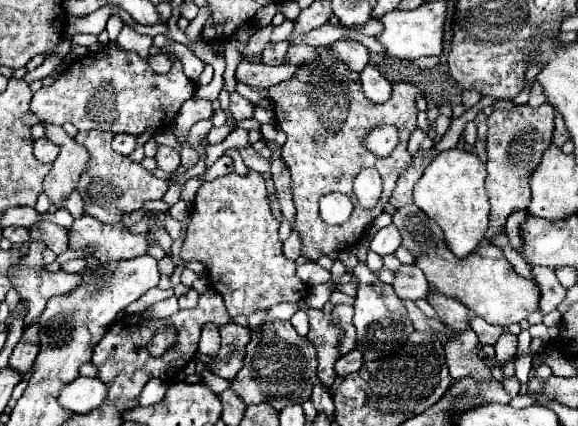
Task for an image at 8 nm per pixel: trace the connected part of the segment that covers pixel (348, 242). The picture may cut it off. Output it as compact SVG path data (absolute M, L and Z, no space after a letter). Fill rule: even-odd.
M320 48L320 60L316 64L300 66L300 70L290 80L268 88L268 98L272 100L276 122L288 136L286 144L282 146L282 160L292 174L292 200L296 206L292 230L298 232L300 242L304 236L300 256L316 262L324 254L340 252L354 246L358 242L358 232L366 230L366 226L384 212L400 170L404 170L404 166L408 166L412 158L408 152L408 138L412 130L416 130L418 108L414 104L414 98L418 94L418 88L406 82L398 82L392 84L392 98L388 102L370 102L362 94L360 76L348 70L344 62L340 62L336 56L332 56L328 48ZM380 124L394 124L400 132L400 144L388 158L376 158L362 146L364 134ZM366 166L376 168L382 176L380 202L374 210L362 208L356 196L352 196L352 182L356 174ZM326 192L348 194L354 202L352 216L340 226L326 224L318 214L318 200Z

